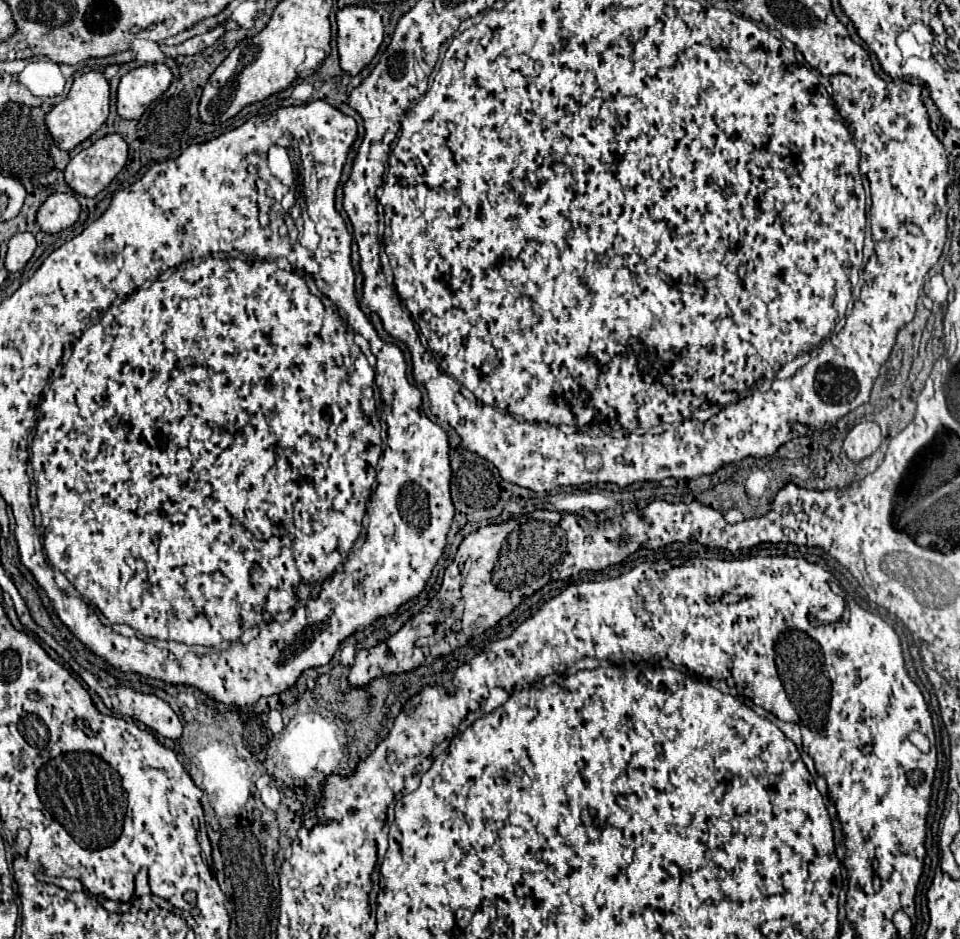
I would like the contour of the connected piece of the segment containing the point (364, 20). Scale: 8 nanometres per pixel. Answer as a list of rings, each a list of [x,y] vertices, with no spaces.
[[[347,6],[337,12],[337,26],[341,68],[357,76],[375,58],[383,42],[381,16],[369,6]]]

